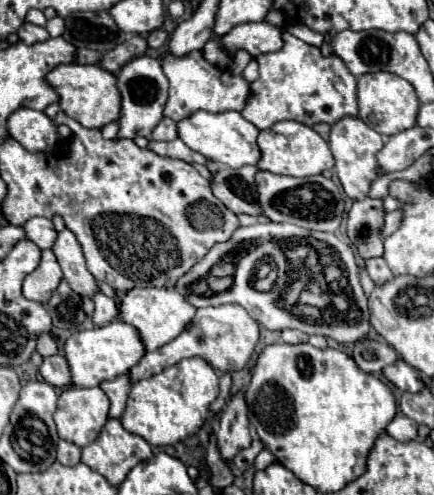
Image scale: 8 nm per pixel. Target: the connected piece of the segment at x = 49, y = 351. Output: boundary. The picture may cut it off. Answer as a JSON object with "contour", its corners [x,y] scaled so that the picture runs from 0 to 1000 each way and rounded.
{"contour":[[[90,675],[90,683],[85,683],[85,711],[94,719],[122,719],[122,715],[131,715],[127,687],[113,675]]]}

